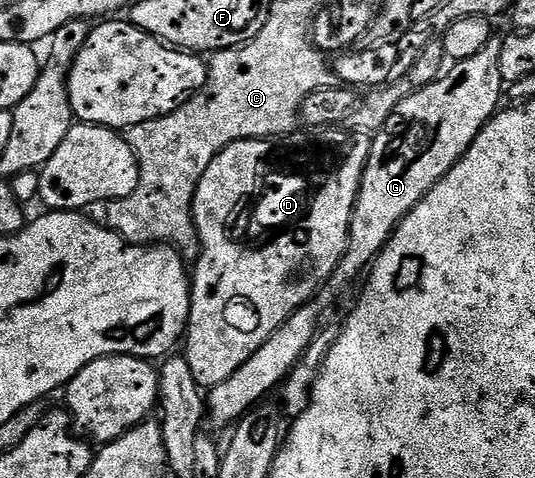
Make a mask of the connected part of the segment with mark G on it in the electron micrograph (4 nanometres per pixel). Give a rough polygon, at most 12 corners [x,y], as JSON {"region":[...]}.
{"region":[[503,38],[413,89],[375,132],[338,267],[226,381],[231,428],[279,388],[324,310],[501,106]]}

